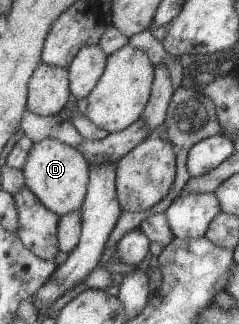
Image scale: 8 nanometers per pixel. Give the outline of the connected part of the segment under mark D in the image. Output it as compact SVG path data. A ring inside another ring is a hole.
M45 138L31 146L21 171L24 184L43 207L55 215L64 216L79 210L83 203L89 177L88 166L82 153L76 149L53 138Z

